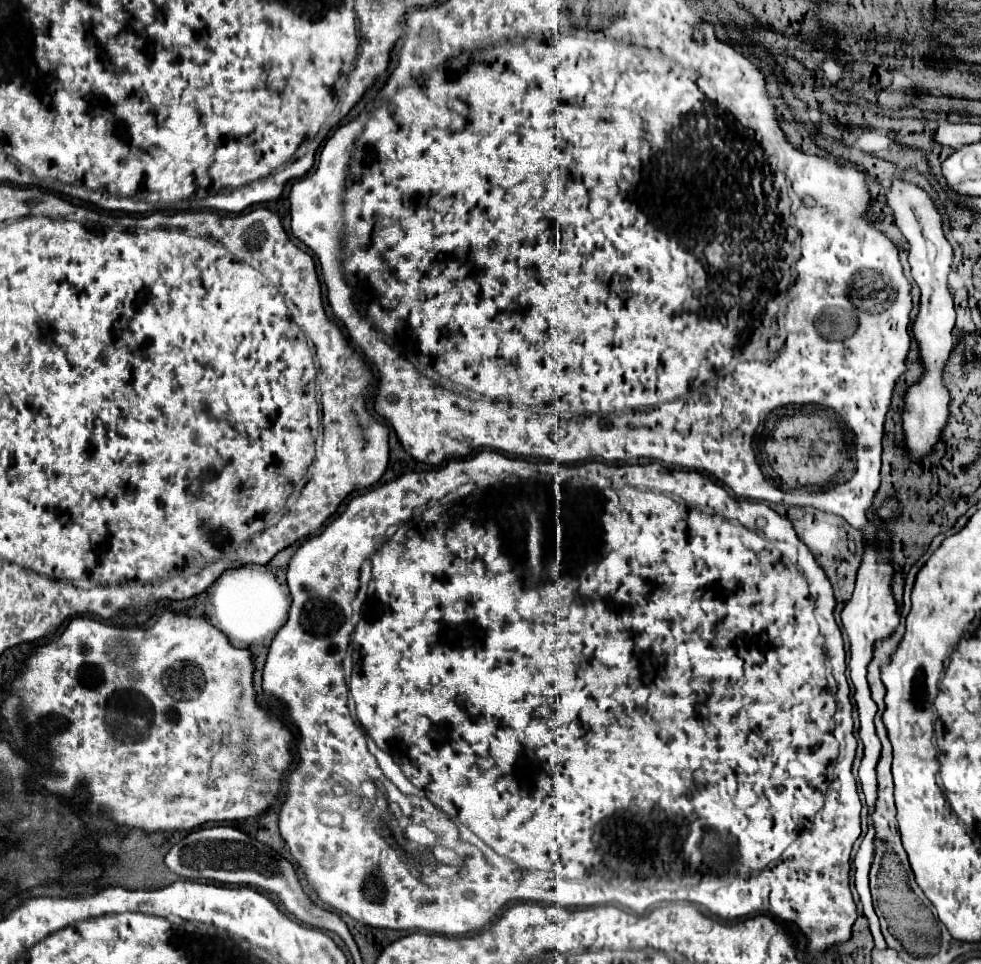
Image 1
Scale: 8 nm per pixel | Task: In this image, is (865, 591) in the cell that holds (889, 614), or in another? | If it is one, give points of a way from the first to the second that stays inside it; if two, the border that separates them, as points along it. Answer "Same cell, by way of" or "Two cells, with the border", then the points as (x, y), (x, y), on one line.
Same cell, by way of (880, 594), (867, 581)

